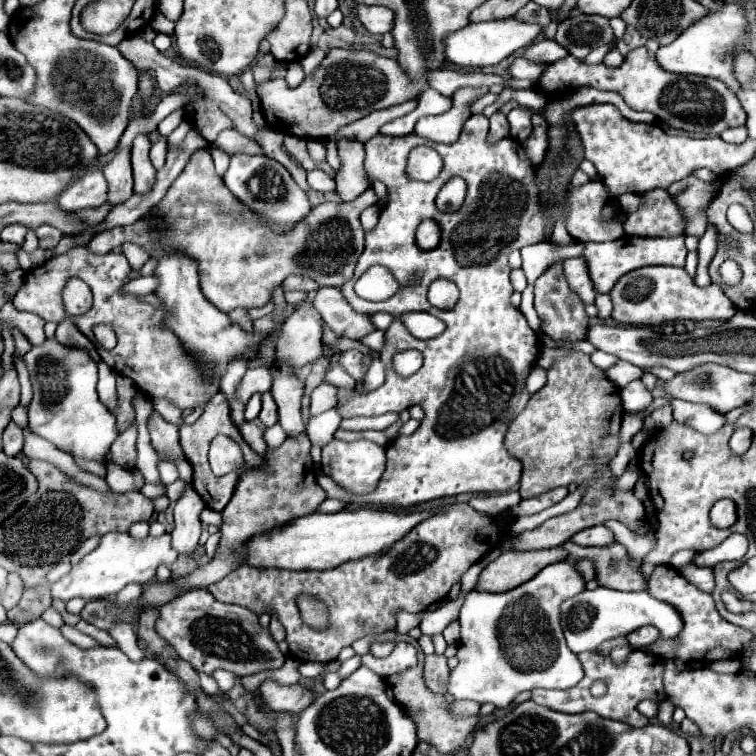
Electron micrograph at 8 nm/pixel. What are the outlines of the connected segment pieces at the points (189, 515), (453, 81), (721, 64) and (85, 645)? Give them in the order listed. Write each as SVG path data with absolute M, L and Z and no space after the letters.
M190 483L184 485L184 491L174 507L174 531L172 531L172 547L178 553L192 555L198 549L200 537L200 511L204 509L204 501Z
M436 69L436 71L426 73L426 83L428 83L428 87L440 91L444 97L452 97L454 91L460 89L460 87L474 87L474 83L490 87L490 85L494 85L494 83L504 83L504 81L506 81L504 77L500 77L500 75L490 75L490 73L464 73L464 71L450 71L450 69Z
M724 5L724 9L710 13L704 21L698 21L692 29L686 29L674 43L660 47L656 51L656 61L668 73L714 77L736 91L740 83L732 77L732 49L740 45L746 47L746 25L748 21L744 17L744 9L738 5Z
M70 629L70 631L68 631L68 639L70 639L74 645L82 647L82 649L90 649L90 647L96 647L96 645L98 645L92 637L88 637L88 635L84 635L84 633L76 631L76 629Z

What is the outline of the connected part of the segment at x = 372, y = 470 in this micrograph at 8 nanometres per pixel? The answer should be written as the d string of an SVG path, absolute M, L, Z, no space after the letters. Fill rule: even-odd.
M334 439L322 449L324 473L330 475L344 491L350 491L350 493L358 493L358 495L372 493L384 473L384 465L386 465L384 447L380 447L368 439L358 439L352 443L344 443L344 441Z

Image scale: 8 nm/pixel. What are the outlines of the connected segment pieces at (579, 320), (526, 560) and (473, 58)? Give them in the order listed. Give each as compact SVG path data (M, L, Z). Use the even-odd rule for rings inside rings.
M560 263L552 265L542 277L534 283L534 307L538 317L542 319L542 331L550 335L552 339L560 341L564 347L568 347L570 341L584 339L586 327L588 327L588 315L584 313L584 305L578 301L578 297L568 289L568 283L564 281L564 273L560 273Z
M562 547L542 551L504 551L480 573L474 589L486 593L506 593L532 579L546 565L562 559L566 559Z
M514 17L502 21L486 21L486 23L470 23L464 29L450 33L442 39L444 43L444 59L458 67L488 67L496 65L518 49L524 49L542 29L532 23L520 23Z

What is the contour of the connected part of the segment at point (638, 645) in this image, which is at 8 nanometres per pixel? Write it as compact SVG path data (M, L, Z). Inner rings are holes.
M644 625L644 627L628 633L626 639L628 639L628 645L630 645L632 649L642 649L642 647L652 645L652 643L658 639L658 633L656 633L656 627Z

